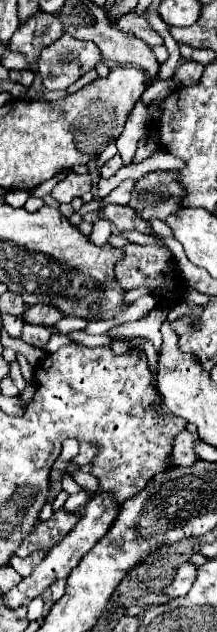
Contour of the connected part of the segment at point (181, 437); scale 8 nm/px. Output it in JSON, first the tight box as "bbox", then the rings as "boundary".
{"bbox":[170,431,198,467],"boundary":[[[180,431],[174,437],[172,443],[172,453],[170,453],[170,463],[174,465],[182,465],[182,467],[190,467],[198,457],[194,455],[194,443],[198,441],[196,433],[190,431]]]}

